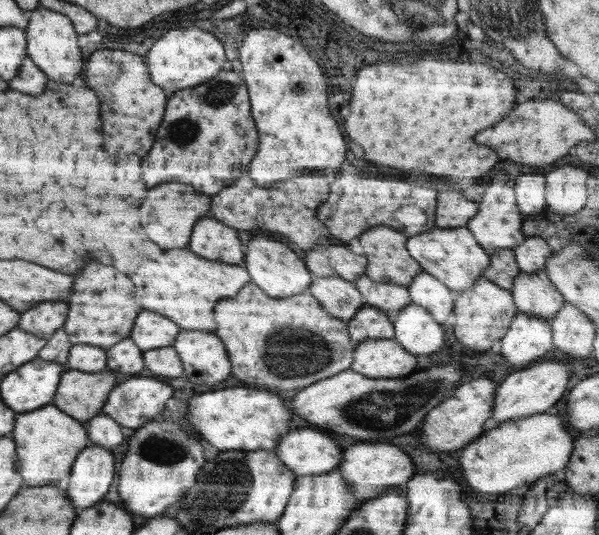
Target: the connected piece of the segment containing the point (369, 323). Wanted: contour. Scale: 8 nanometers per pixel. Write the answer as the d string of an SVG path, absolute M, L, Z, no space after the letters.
M366 303L347 321L349 336L359 344L365 339L390 339L395 334L393 323L379 308Z

